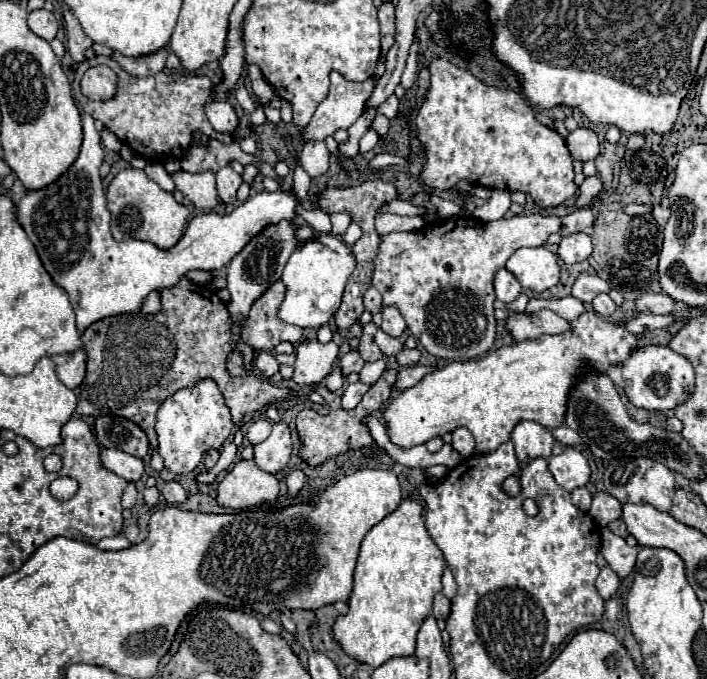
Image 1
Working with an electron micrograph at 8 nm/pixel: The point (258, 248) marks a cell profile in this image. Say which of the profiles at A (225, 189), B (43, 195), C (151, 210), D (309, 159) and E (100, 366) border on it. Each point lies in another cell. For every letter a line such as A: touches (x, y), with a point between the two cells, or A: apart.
A: apart
B: touches (255, 235)
C: apart
D: apart
E: touches (231, 321)

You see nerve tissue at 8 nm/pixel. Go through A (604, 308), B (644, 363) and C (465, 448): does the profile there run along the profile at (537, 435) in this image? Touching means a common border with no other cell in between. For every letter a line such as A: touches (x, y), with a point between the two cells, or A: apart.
A: apart
B: apart
C: apart

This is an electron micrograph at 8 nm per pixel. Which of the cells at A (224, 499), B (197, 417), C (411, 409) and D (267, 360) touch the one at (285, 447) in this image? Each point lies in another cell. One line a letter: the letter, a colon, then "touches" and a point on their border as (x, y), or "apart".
A: touches (261, 468)
B: apart
C: apart
D: apart

